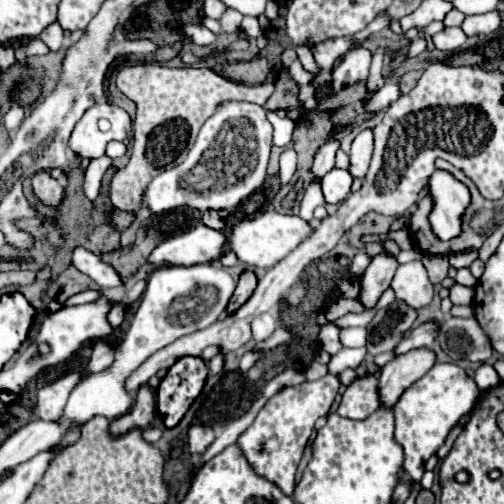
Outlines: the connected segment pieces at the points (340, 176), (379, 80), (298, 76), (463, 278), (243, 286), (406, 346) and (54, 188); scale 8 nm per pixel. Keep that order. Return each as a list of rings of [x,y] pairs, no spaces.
[[[332,169],[320,179],[320,183],[322,183],[326,203],[340,203],[350,193],[352,175],[346,169]]]
[[[378,48],[372,57],[370,72],[367,78],[366,88],[370,92],[375,92],[385,84],[382,73],[385,51]]]
[[[294,61],[294,63],[290,65],[290,73],[292,73],[294,81],[298,81],[298,83],[312,83],[312,81],[314,81],[314,77],[316,77],[316,73],[306,71],[306,69],[302,67],[302,63],[300,63],[300,61]]]
[[[458,269],[458,275],[456,275],[456,283],[460,283],[460,285],[464,285],[464,287],[470,287],[470,289],[474,289],[476,287],[476,277],[470,273],[470,269]]]
[[[244,271],[240,275],[238,287],[236,287],[236,291],[234,291],[234,295],[232,295],[230,303],[228,303],[228,313],[234,313],[240,305],[244,305],[244,301],[248,301],[248,297],[254,293],[256,285],[258,285],[258,279],[256,279],[254,271]]]
[[[426,321],[422,325],[418,325],[416,329],[410,331],[410,335],[404,335],[404,339],[398,343],[396,353],[402,355],[410,349],[418,349],[418,347],[432,347],[432,343],[436,341],[440,333],[440,327],[436,321]]]
[[[38,171],[38,173],[32,177],[32,185],[34,185],[34,193],[36,193],[46,205],[58,205],[58,203],[60,203],[64,185],[62,185],[62,181],[54,179],[54,177],[50,175],[50,171]]]

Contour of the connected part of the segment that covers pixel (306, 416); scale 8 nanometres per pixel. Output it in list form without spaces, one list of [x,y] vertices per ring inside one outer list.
[[[324,375],[322,379],[304,381],[300,385],[278,391],[274,397],[266,401],[266,405],[256,415],[254,423],[238,439],[238,445],[242,447],[248,463],[256,469],[256,473],[280,485],[280,489],[288,495],[292,495],[296,469],[302,459],[304,447],[314,431],[314,423],[318,417],[328,415],[330,405],[334,403],[334,397],[338,393],[338,387],[338,377]]]

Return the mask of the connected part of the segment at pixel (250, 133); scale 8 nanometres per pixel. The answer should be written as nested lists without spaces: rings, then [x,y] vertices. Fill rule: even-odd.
[[[224,103],[200,129],[194,147],[190,149],[188,157],[174,169],[168,169],[154,177],[150,187],[144,193],[142,205],[146,205],[152,213],[164,213],[176,207],[192,207],[200,211],[208,209],[226,209],[234,211],[236,205],[258,191],[266,179],[266,167],[272,147],[272,125],[266,119],[266,111],[262,105],[256,103]]]

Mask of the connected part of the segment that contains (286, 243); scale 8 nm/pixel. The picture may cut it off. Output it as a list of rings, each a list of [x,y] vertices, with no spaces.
[[[268,208],[233,226],[232,231],[228,233],[228,243],[240,261],[256,269],[270,269],[278,261],[282,261],[288,253],[292,253],[310,235],[312,235],[312,225],[304,221],[300,215],[284,215]]]

